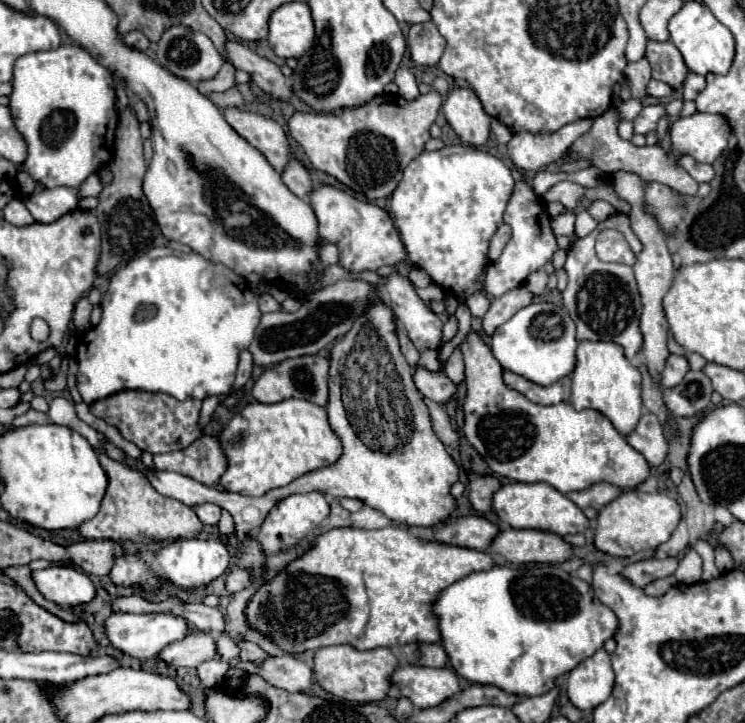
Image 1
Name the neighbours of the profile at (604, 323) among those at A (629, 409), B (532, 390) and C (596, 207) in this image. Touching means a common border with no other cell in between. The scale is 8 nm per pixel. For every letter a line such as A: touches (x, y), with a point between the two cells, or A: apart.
A: touches (612, 342)
B: apart
C: touches (608, 217)

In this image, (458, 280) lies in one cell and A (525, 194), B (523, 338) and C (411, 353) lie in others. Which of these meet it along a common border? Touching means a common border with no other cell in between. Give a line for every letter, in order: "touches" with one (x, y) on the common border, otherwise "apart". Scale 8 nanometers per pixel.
A: touches (509, 200)
B: apart
C: apart

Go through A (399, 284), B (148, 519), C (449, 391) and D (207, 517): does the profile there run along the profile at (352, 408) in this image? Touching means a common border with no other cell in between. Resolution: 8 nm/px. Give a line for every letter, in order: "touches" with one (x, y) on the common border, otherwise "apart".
A: touches (390, 308)
B: touches (127, 465)
C: touches (416, 385)
D: touches (210, 502)

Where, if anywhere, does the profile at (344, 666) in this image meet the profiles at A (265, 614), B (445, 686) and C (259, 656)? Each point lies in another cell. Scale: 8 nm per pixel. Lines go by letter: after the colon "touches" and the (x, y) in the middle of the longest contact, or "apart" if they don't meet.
A: touches (354, 647)
B: touches (392, 675)
C: apart

